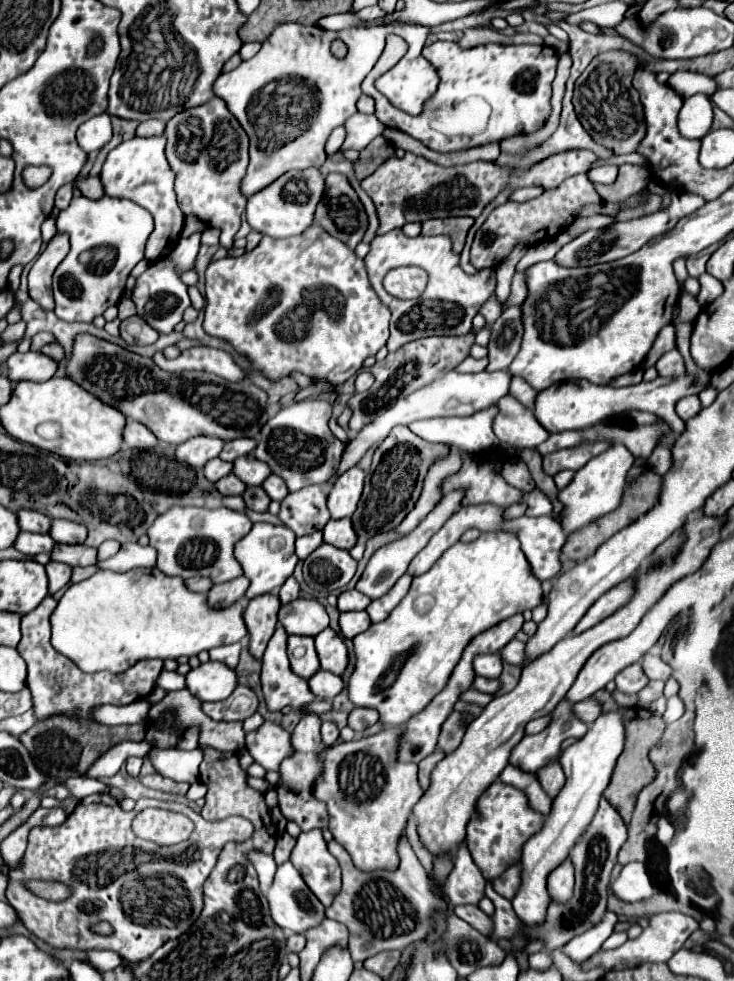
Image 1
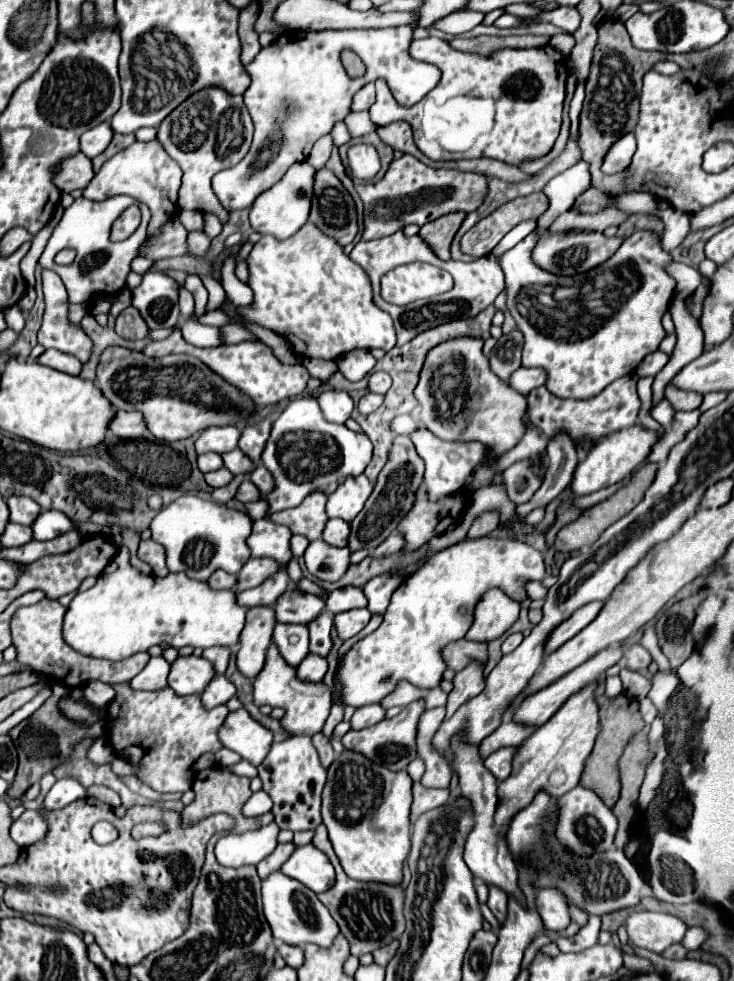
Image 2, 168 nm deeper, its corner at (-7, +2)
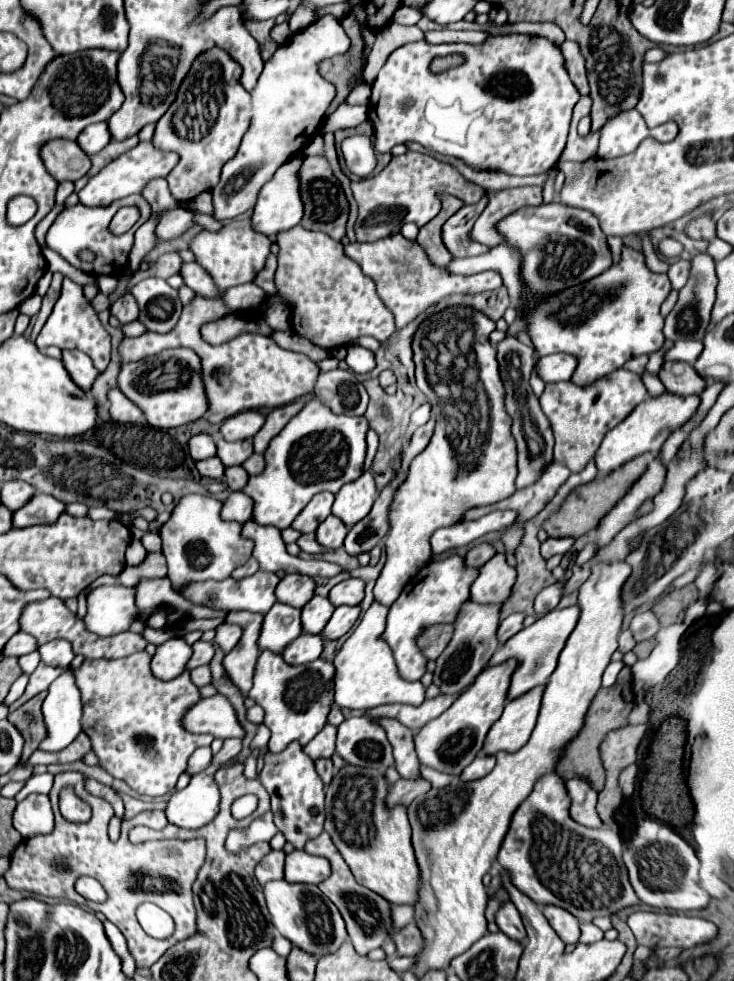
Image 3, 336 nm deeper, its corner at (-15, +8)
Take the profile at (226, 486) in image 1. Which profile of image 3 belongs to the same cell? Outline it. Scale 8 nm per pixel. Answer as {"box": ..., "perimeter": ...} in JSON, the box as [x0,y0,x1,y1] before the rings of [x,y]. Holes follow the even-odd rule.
{"box":[196,457,224,479],"perimeter":[[[210,457],[210,459],[204,459],[204,461],[198,461],[196,463],[198,471],[206,477],[212,477],[212,479],[224,479],[224,463],[218,459],[218,457]]]}

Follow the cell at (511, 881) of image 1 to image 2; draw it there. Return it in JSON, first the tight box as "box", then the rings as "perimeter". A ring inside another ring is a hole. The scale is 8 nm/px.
{"box":[488,887,508,925],"perimeter":[[[490,887],[488,907],[490,907],[490,911],[494,913],[494,917],[498,919],[498,923],[504,925],[504,921],[506,921],[506,909],[508,909],[508,897],[506,897],[506,893],[504,893],[502,889]]]}

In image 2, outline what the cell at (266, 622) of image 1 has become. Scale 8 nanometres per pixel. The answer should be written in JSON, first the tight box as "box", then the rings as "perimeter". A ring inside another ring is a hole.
{"box":[236,607,276,679],"perimeter":[[[252,607],[246,613],[246,625],[240,633],[240,649],[236,653],[236,667],[248,679],[254,679],[266,659],[266,649],[272,643],[272,629],[276,625],[272,607]]]}

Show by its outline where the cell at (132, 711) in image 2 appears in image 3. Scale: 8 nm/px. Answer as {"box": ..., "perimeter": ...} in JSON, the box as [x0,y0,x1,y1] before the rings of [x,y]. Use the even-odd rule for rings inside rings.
{"box":[74,653,212,797],"perimeter":[[[134,653],[132,657],[116,661],[84,661],[84,665],[74,669],[74,673],[84,697],[84,733],[88,733],[92,739],[100,767],[104,767],[116,779],[126,781],[138,793],[150,797],[172,793],[176,789],[178,777],[188,767],[190,755],[198,747],[212,745],[212,735],[194,735],[184,727],[186,713],[202,699],[200,689],[192,683],[188,673],[182,673],[176,681],[162,681],[152,673],[148,653]]]}

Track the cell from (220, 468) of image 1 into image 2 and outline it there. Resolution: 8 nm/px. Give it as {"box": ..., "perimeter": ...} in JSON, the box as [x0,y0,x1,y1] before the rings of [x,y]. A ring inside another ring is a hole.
{"box":[198,453,222,473],"perimeter":[[[204,453],[204,455],[198,455],[198,469],[202,473],[208,473],[208,471],[216,471],[222,467],[222,457],[216,455],[216,453]]]}

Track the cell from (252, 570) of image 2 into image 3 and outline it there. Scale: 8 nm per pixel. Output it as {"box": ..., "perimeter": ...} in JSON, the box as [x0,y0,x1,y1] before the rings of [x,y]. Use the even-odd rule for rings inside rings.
{"box":[244,521,342,577],"perimeter":[[[254,521],[244,523],[244,535],[254,539],[256,547],[252,557],[260,563],[262,571],[270,573],[302,573],[308,577],[332,577],[340,573],[342,569],[328,561],[304,561],[300,557],[292,557],[284,549],[284,541],[280,535],[280,529],[276,527],[264,527],[256,525]]]}

